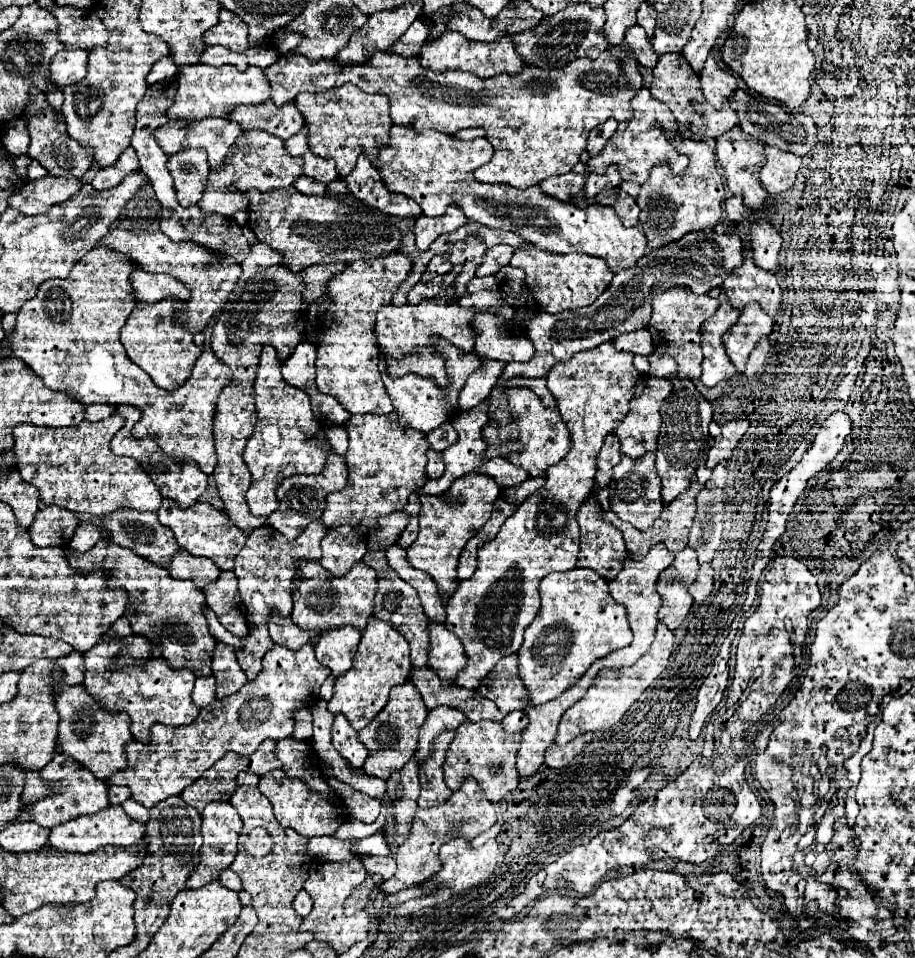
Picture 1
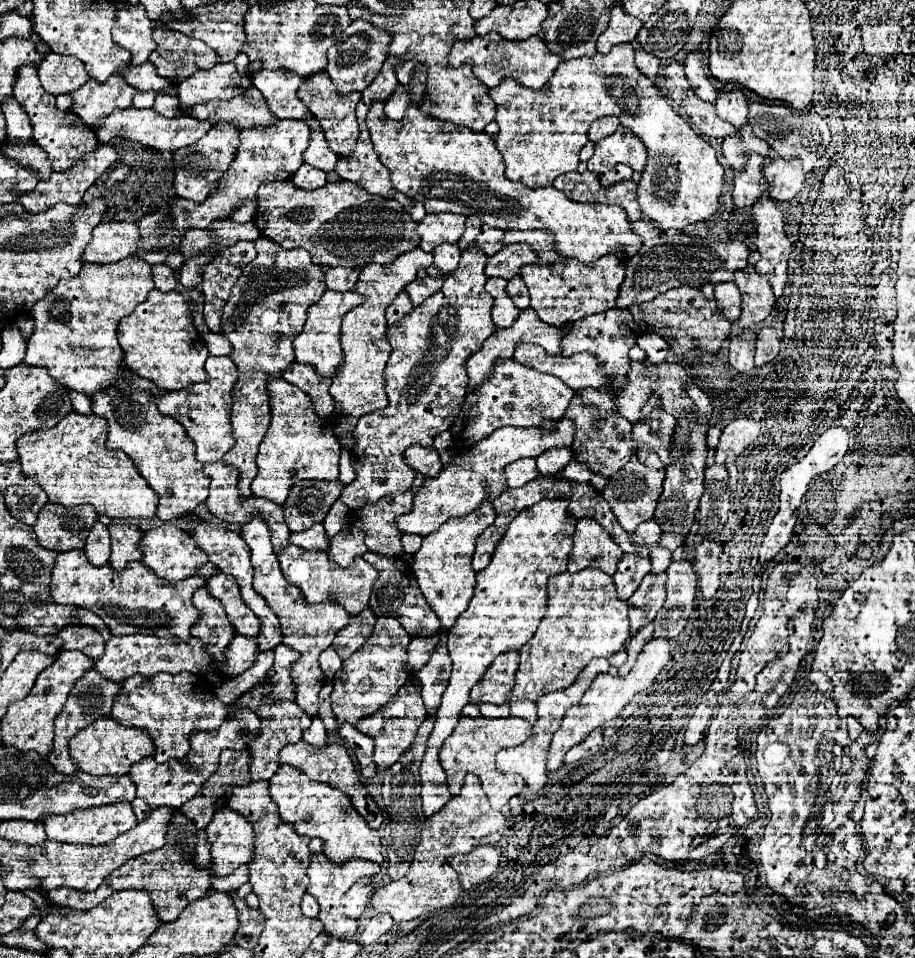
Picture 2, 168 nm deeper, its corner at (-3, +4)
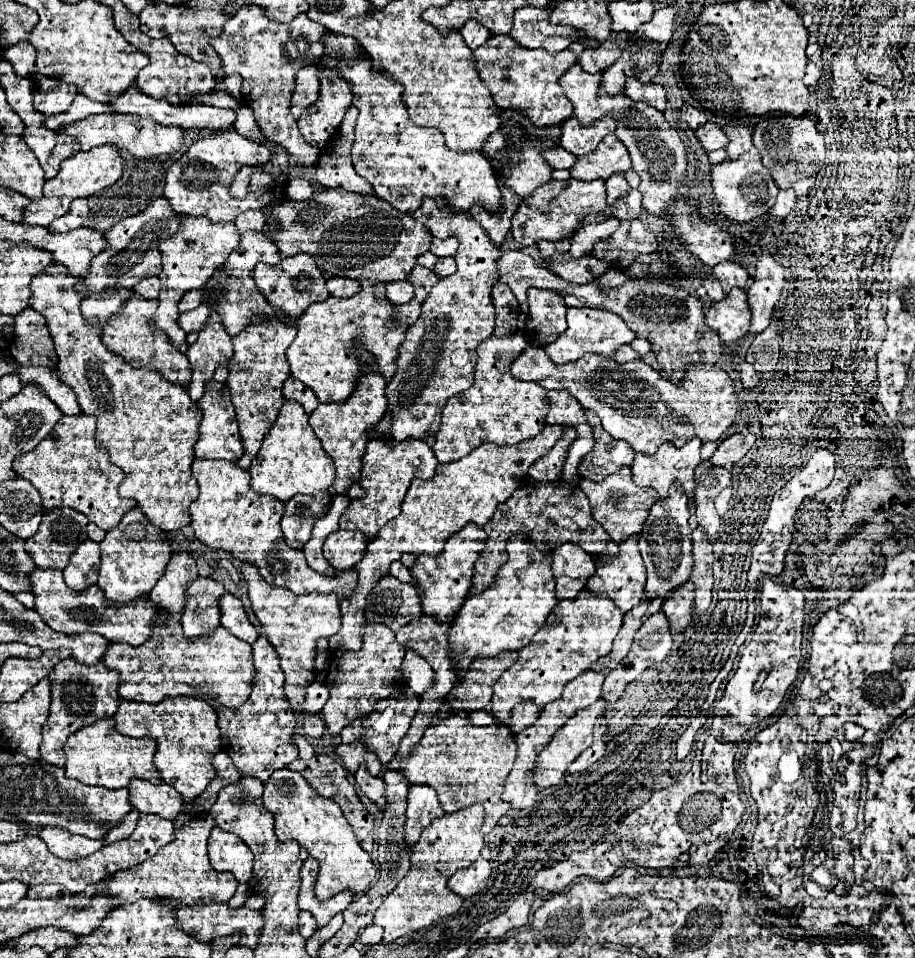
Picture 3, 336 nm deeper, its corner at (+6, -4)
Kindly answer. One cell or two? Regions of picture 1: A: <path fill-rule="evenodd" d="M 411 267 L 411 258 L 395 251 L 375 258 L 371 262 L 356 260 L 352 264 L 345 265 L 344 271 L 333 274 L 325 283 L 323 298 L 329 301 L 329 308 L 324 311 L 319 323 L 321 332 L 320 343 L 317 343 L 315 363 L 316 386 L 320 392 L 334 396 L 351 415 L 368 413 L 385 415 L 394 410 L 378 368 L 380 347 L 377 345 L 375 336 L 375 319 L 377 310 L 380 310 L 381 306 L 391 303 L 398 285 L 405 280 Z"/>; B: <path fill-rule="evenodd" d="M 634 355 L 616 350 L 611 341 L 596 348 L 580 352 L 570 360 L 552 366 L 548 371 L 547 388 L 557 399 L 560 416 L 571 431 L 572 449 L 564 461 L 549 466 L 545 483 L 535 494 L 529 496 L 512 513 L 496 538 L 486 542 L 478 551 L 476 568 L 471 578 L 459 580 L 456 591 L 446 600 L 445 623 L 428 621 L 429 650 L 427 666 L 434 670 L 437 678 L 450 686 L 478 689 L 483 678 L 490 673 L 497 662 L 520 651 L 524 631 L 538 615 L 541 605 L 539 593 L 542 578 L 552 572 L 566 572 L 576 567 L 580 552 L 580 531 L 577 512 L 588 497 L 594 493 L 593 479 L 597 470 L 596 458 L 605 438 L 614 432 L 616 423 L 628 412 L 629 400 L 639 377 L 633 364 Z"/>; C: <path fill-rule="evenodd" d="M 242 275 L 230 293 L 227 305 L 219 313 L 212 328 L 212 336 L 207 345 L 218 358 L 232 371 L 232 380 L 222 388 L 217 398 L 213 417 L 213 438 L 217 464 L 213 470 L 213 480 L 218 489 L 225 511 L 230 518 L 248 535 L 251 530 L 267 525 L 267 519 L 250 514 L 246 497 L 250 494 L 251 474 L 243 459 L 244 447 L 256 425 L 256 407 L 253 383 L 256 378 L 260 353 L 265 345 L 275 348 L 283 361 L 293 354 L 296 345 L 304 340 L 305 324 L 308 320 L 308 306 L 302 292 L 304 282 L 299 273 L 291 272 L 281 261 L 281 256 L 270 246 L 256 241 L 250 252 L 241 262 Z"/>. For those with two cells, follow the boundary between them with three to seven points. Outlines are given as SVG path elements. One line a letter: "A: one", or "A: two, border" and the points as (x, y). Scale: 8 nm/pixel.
A: one
B: two, border (445, 623), (445, 626), (461, 642), (466, 657), (465, 665), (457, 673), (456, 684)
C: one

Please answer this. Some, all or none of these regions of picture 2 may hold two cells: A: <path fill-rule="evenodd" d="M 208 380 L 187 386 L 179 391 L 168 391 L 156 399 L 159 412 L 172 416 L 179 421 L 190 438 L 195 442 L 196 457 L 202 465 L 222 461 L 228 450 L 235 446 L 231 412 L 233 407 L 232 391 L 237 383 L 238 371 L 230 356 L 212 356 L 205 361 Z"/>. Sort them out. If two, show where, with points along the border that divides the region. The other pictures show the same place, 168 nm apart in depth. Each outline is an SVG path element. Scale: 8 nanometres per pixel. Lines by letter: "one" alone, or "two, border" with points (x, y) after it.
A: one

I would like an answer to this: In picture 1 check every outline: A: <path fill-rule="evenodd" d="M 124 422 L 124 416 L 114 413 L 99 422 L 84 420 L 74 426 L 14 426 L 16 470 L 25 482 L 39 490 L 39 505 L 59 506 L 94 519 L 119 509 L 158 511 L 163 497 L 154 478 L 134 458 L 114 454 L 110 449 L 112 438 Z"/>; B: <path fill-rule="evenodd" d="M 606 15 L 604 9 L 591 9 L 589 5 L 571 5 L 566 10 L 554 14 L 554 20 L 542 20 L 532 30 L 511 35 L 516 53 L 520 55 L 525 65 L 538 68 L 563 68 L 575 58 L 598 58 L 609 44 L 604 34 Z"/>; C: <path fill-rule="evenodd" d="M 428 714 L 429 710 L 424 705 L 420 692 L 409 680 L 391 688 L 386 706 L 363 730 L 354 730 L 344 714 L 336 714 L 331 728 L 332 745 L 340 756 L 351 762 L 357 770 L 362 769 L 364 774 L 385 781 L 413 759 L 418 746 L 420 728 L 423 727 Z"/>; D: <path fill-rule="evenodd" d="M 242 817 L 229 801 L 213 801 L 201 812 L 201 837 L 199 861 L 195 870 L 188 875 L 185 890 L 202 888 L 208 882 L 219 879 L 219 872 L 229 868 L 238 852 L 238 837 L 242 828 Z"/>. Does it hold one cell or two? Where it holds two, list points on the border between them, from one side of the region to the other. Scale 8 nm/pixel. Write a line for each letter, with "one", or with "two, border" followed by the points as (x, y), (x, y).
A: one
B: one
C: two, border (357, 731), (357, 739), (367, 749), (367, 755), (361, 766), (362, 768)
D: one

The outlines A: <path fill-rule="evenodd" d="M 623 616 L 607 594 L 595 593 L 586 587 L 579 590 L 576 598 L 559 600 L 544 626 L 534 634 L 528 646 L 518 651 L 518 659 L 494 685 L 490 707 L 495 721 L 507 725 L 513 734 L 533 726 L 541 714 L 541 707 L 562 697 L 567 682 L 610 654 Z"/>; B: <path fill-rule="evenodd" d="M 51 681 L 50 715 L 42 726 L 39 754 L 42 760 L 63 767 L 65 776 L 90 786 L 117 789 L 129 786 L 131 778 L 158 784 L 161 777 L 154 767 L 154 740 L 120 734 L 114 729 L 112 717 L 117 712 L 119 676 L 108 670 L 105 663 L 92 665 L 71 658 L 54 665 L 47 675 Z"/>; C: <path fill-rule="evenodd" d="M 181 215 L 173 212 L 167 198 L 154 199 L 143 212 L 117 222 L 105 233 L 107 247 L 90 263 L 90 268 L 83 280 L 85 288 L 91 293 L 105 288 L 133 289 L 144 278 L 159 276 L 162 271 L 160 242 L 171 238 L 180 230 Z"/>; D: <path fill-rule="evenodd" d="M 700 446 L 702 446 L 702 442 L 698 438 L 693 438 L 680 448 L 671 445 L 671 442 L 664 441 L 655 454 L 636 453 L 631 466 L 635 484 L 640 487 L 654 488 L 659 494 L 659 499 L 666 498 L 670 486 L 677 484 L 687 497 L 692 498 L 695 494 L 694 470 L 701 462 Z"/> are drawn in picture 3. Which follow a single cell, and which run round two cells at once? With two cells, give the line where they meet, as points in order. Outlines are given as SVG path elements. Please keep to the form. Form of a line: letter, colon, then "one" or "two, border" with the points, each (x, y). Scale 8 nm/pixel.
A: two, border (541, 706), (532, 701), (520, 701), (511, 710), (508, 724)
B: two, border (111, 717), (97, 719), (74, 731), (67, 738), (63, 745), (63, 767)
C: one
D: one

